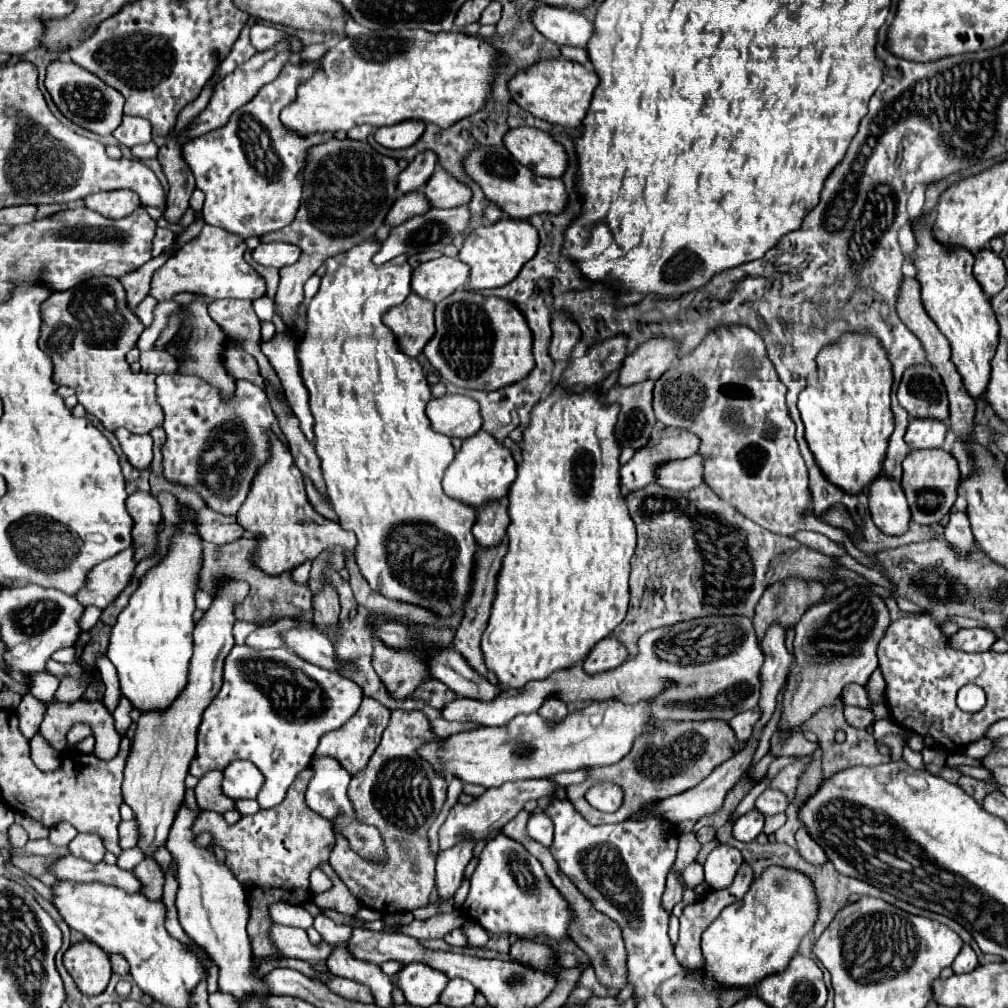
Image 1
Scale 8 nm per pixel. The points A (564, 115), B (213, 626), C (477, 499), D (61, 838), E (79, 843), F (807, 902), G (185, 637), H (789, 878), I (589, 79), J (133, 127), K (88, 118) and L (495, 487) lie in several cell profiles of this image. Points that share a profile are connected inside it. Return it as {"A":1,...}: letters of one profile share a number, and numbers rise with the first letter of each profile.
{"A":1,"B":2,"C":3,"D":4,"E":5,"F":6,"G":7,"H":6,"I":1,"J":8,"K":9,"L":3}

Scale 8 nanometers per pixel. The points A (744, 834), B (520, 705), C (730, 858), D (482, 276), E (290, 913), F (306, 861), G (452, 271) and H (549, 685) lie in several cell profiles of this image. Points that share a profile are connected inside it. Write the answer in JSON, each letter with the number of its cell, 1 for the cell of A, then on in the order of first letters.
{"A":1,"B":2,"C":3,"D":4,"E":5,"F":6,"G":7,"H":2}

